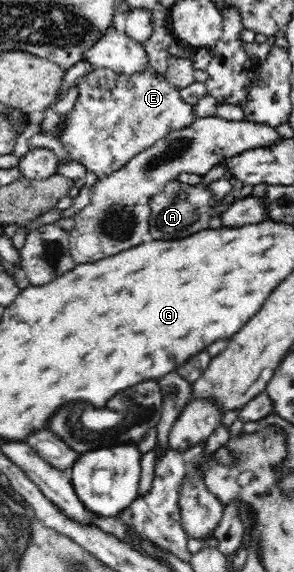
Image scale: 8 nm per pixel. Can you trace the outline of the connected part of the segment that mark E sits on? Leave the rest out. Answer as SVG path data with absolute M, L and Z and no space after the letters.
M101 66L77 78L73 86L77 87L79 94L69 115L64 116L51 108L36 118L40 120L40 131L56 137L67 149L71 159L79 162L89 173L95 173L98 181L121 170L131 158L149 150L154 142L165 138L170 132L187 128L199 118L195 112L195 104L184 101L179 95L179 89L171 86L166 81L166 76L155 69L149 68L142 73L126 75Z

